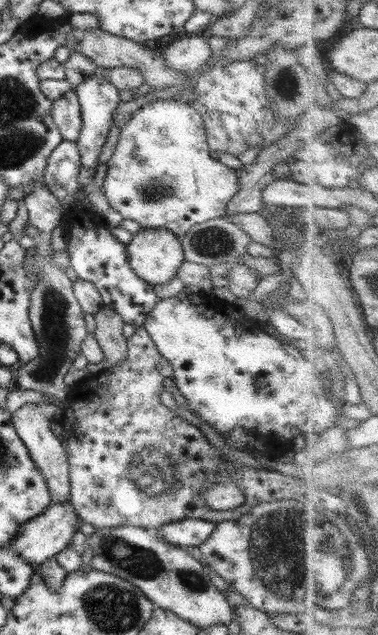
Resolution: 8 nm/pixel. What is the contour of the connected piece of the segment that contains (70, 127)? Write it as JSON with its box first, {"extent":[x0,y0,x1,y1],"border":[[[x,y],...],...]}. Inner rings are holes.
{"extent":[50,91,81,142],"border":[[[74,91],[65,92],[52,100],[50,115],[65,141],[76,142],[81,126],[80,105]]]}

